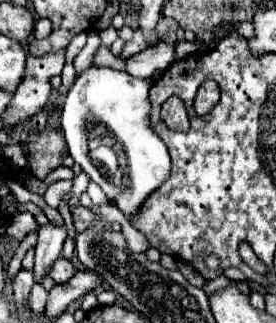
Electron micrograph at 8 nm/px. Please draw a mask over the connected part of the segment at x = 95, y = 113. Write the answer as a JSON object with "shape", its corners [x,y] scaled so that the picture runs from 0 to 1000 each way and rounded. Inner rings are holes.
{"shape":[[[326,201],[275,238],[268,263],[254,269],[254,282],[239,294],[232,331],[225,331],[225,381],[217,387],[232,406],[232,430],[246,443],[254,486],[297,517],[304,536],[319,536],[333,548],[341,567],[355,567],[370,579],[391,622],[406,635],[420,635],[457,672],[493,659],[507,628],[522,628],[522,616],[565,579],[580,579],[580,567],[594,567],[616,542],[609,461],[587,443],[587,430],[551,406],[543,375],[536,375],[536,356],[543,356],[536,276],[543,276],[543,257],[471,238],[457,220]],[[326,375],[384,387],[420,418],[420,430],[442,443],[457,492],[464,492],[464,554],[457,560],[413,573],[413,560],[377,548],[355,529],[355,517],[333,505],[333,492],[319,480],[319,406],[312,406],[312,387]]]}

